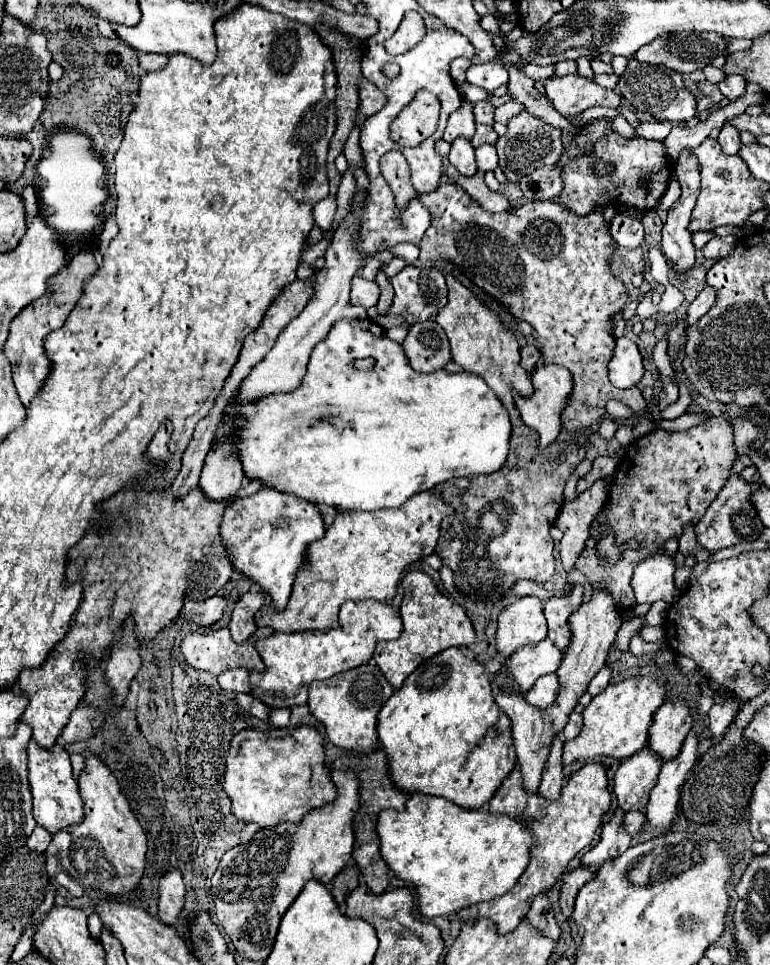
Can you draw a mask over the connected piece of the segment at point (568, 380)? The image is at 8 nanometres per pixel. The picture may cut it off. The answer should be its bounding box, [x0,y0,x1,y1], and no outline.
[514,363,572,451]

